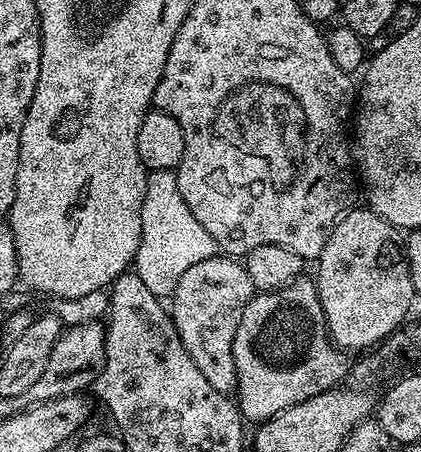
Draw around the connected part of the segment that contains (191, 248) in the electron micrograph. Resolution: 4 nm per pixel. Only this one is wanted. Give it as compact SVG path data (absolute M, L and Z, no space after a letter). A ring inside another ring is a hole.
M151 170L147 180L147 192L141 209L141 235L135 259L135 272L156 298L165 300L175 292L179 279L187 268L214 257L218 253L217 241L195 220L191 208L179 192L176 170Z

